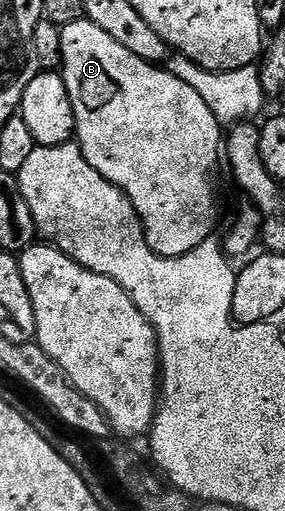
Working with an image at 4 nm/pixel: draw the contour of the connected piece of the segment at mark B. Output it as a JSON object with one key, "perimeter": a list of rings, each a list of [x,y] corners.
{"perimeter":[[[90,20],[70,23],[61,28],[62,35],[62,76],[66,83],[66,91],[70,95],[70,103],[74,107],[76,116],[76,137],[80,150],[84,153],[84,158],[110,183],[114,183],[134,203],[134,211],[140,217],[140,227],[144,234],[144,241],[159,257],[181,257],[194,247],[198,247],[207,239],[213,236],[212,228],[216,225],[216,168],[222,165],[222,126],[220,121],[206,107],[206,99],[190,87],[190,83],[182,83],[175,75],[168,72],[167,68],[160,65],[151,65],[149,61],[138,59],[134,51],[126,51],[118,39],[113,39],[111,35],[106,35],[102,27],[98,27]]]}

